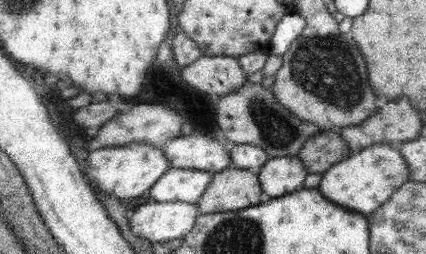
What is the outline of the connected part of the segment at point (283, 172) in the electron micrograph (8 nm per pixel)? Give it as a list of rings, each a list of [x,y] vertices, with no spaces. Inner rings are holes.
[[[281,156],[269,157],[260,168],[257,179],[260,181],[261,191],[271,199],[302,188],[302,180],[306,175],[306,168],[297,156]]]

